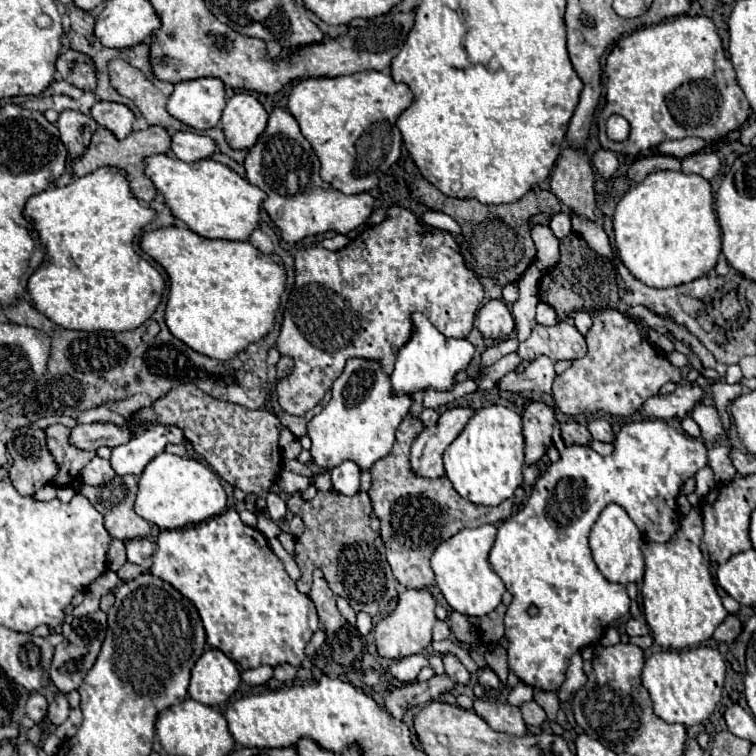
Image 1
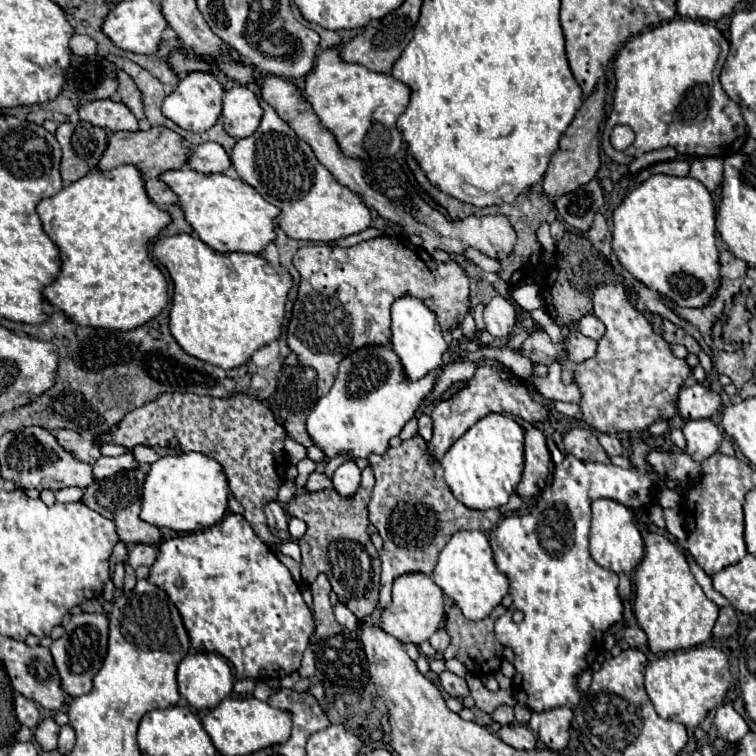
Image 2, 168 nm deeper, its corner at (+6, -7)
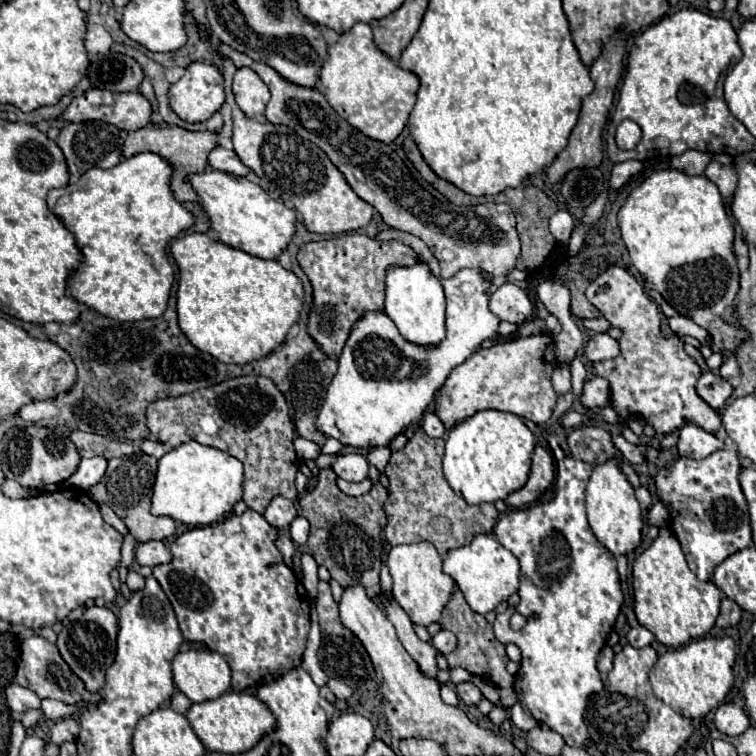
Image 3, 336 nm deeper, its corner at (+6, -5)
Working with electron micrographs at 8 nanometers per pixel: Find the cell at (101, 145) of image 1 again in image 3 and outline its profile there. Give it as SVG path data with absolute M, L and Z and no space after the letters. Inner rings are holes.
M150 124L146 128L134 130L128 134L124 146L122 146L122 158L130 158L140 152L154 152L162 156L170 166L172 166L172 180L170 180L170 190L178 202L196 202L198 196L188 184L186 176L202 172L206 168L206 156L208 152L216 146L216 134L212 132L188 132L178 126L168 126L168 124Z

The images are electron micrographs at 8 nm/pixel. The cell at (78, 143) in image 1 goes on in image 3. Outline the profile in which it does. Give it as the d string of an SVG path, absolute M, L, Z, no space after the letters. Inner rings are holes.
M80 122L80 124L66 124L60 130L58 146L66 156L66 164L70 170L70 182L76 182L86 170L98 168L112 168L120 162L120 130L112 124L104 122Z

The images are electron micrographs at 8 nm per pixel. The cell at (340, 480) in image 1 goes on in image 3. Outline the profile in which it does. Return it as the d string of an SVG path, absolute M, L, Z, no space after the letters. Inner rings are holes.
M356 452L336 456L332 470L338 478L344 478L346 482L362 482L364 478L368 478L368 462L362 454Z

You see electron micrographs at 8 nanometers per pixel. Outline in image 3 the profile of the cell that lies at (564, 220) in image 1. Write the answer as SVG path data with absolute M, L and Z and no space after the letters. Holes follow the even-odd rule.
M560 210L550 218L550 232L558 242L568 244L572 230L574 230L574 218L568 212Z

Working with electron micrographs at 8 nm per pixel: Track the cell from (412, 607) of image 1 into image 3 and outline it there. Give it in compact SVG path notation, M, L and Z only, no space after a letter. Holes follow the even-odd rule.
M430 542L394 546L388 552L388 568L394 580L392 594L398 600L398 604L404 608L404 612L410 616L410 620L420 626L430 626L432 622L438 622L454 590L454 582L442 572L442 558L436 552L436 548Z

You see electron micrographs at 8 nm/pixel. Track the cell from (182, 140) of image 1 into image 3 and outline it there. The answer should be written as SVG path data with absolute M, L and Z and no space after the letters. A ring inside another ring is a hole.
M216 146L210 154L208 154L208 164L214 168L214 170L222 170L222 172L228 172L228 174L234 174L234 176L246 176L250 170L240 162L240 158L236 156L234 150L226 150L226 148L220 148Z

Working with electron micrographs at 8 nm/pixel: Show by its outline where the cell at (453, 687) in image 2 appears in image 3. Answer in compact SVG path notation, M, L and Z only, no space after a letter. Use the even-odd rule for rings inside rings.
M462 682L462 684L458 684L458 686L456 686L456 692L458 692L460 700L462 700L464 704L468 704L468 706L478 704L480 698L482 698L480 690L478 690L472 682Z

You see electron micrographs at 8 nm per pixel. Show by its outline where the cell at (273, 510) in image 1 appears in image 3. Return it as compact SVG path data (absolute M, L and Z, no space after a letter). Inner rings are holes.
M282 496L274 498L274 500L268 504L266 512L264 512L266 522L268 522L270 526L274 526L274 528L288 528L290 522L292 522L296 516L298 516L296 504L294 504L292 500L288 500L288 498L282 498Z

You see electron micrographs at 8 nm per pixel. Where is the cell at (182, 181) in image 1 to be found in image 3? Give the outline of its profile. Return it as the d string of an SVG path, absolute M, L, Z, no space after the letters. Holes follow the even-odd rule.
M210 166L202 174L188 176L188 182L198 194L202 210L210 218L210 230L218 234L218 240L222 244L238 248L258 258L272 260L282 250L286 250L296 228L296 212L286 208L282 202L272 200L258 184L248 182L240 176L212 170Z

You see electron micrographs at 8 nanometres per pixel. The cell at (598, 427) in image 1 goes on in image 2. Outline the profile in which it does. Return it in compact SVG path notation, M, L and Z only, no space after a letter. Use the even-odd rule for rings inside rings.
M598 434L598 440L600 440L602 448L608 452L608 456L618 456L618 454L624 452L622 442L620 442L616 436L610 436L610 434Z

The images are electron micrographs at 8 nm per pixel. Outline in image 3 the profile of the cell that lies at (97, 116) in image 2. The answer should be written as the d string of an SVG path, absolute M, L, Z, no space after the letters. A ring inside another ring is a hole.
M86 90L82 96L74 98L72 104L66 108L62 118L66 122L88 122L88 120L102 120L106 124L114 124L120 130L140 130L150 124L152 106L150 102L138 92L110 92L110 90Z

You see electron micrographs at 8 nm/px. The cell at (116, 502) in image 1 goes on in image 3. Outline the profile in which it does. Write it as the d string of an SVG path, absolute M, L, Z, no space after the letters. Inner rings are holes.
M142 452L128 458L112 458L108 462L106 476L88 490L90 498L96 504L110 506L116 512L116 516L122 518L122 522L126 524L130 534L136 538L136 542L150 542L150 540L172 542L176 534L176 522L172 518L160 518L160 516L150 514L150 498L152 498L156 466L158 466L158 460Z

